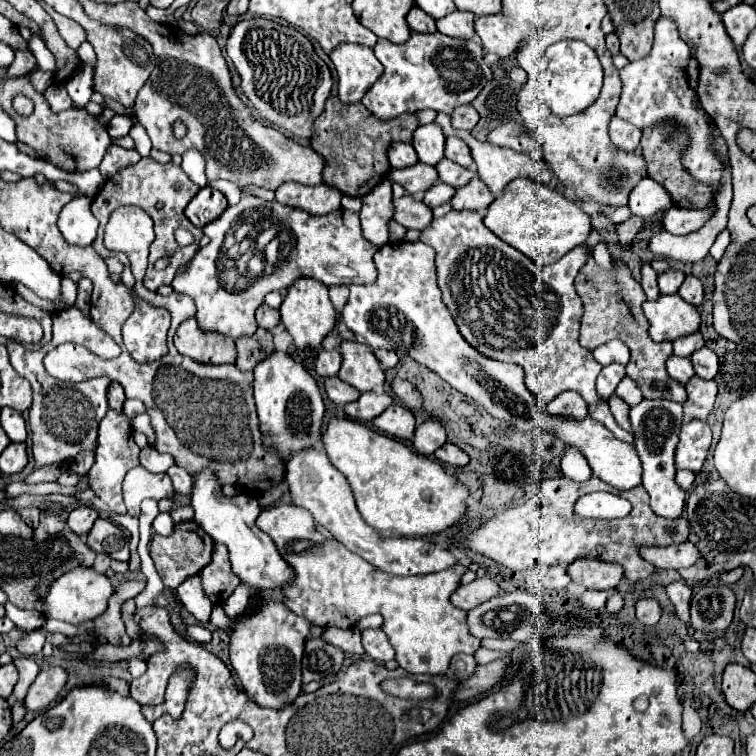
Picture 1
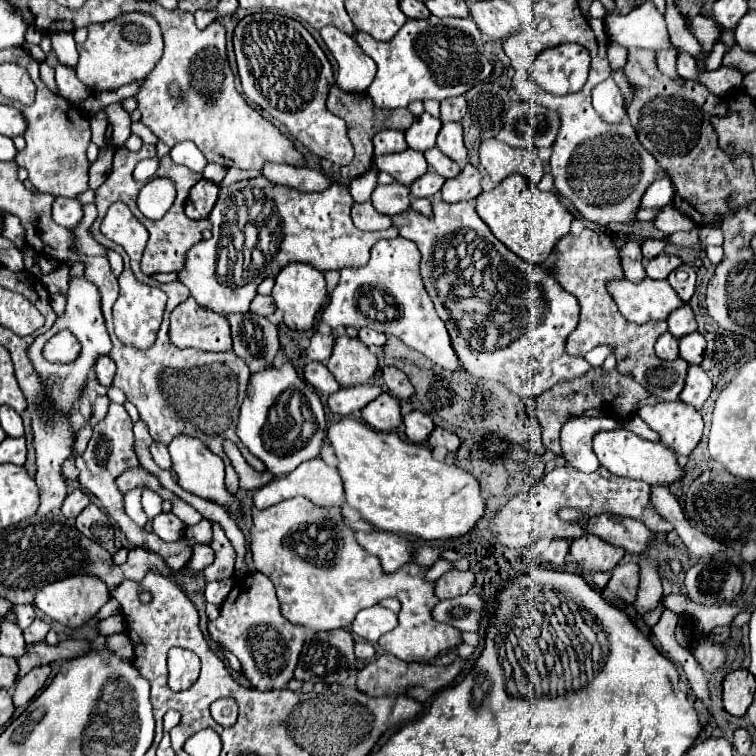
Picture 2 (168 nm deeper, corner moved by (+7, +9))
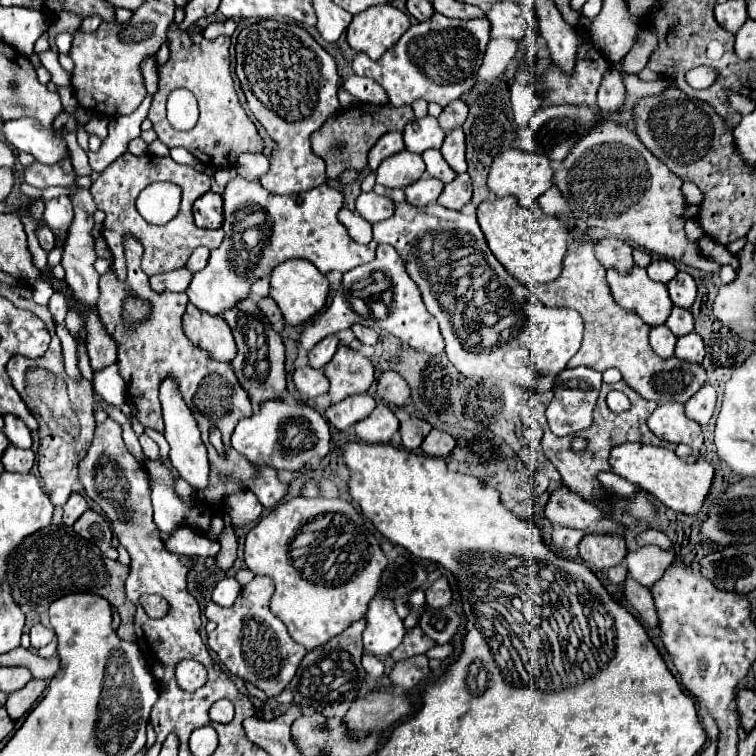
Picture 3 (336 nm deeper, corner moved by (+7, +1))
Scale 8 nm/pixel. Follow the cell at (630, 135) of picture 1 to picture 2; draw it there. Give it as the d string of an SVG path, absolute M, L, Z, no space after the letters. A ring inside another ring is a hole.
M611 77L593 89L593 107L603 117L603 121L609 121L609 123L617 123L627 117L621 89Z

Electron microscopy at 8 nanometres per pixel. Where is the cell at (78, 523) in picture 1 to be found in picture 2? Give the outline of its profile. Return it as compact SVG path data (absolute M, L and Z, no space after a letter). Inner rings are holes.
M75 489L75 491L71 491L71 493L65 497L65 501L63 501L63 505L61 505L61 513L63 513L65 517L69 517L69 519L75 519L87 505L89 505L87 493L83 493L81 489Z

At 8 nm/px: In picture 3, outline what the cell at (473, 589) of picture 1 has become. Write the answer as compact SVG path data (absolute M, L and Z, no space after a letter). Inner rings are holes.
M439 577L437 581L433 581L427 591L427 605L429 607L445 607L453 601L453 593L451 593L451 585L447 581L447 577Z

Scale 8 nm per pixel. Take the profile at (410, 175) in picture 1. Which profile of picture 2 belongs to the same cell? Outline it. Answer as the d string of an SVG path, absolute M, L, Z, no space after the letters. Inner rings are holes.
M405 149L401 153L375 157L375 163L377 163L379 171L393 175L395 181L403 183L403 185L411 185L415 179L425 175L429 169L423 153L415 151L415 149Z

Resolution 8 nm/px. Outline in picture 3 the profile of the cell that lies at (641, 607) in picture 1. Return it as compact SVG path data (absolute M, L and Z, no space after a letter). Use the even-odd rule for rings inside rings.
M645 545L639 547L637 551L627 553L625 561L627 561L629 575L635 581L639 581L643 587L651 587L663 577L673 557L675 557L673 551L663 551L657 545Z

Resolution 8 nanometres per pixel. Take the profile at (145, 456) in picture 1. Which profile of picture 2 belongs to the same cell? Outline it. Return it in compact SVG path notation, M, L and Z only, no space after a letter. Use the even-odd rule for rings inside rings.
M177 435L171 441L171 445L169 445L169 453L171 453L171 461L173 461L173 471L177 473L177 483L185 491L189 491L193 495L199 495L203 499L211 499L211 501L215 501L219 505L225 505L225 507L229 507L229 511L233 515L239 513L241 505L239 505L237 497L231 495L231 493L227 493L225 483L223 483L225 471L223 471L221 457L217 457L215 453L211 453L201 439L189 437L189 435Z

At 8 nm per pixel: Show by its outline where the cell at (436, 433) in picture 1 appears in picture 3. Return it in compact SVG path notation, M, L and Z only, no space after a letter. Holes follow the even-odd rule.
M407 419L401 423L401 439L403 439L403 447L407 451L415 451L421 447L423 439L427 437L427 433L431 431L431 425L427 421L421 421L421 419Z

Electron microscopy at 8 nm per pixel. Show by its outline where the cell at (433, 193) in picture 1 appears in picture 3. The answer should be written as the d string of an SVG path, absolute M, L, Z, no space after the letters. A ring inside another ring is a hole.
M423 177L417 183L405 187L405 195L407 195L407 203L413 207L425 207L427 203L433 203L439 199L441 191L443 191L443 183L439 179L433 177Z

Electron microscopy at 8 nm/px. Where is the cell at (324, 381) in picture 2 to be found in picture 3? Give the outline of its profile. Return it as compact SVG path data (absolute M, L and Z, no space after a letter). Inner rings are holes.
M301 367L293 373L293 383L297 387L299 393L307 395L307 397L317 397L329 391L329 381L323 375L321 369L313 369L313 367Z

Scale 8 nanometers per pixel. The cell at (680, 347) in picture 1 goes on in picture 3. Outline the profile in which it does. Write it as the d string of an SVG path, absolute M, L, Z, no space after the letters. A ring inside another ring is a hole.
M673 307L669 319L665 321L665 325L669 327L669 331L675 337L683 337L687 333L693 331L693 315L689 309L681 309L681 307Z

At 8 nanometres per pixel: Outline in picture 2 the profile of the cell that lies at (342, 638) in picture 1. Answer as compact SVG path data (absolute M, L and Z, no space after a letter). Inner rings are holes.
M359 639L357 645L355 645L355 655L357 655L357 659L361 659L361 661L369 661L369 659L375 657L375 649L373 649L371 643Z

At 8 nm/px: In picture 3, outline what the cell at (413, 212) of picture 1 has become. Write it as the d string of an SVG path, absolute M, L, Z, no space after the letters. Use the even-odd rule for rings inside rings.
M375 191L361 193L355 201L355 211L369 223L389 219L393 215L393 209L395 209L395 201L387 195L377 195Z

